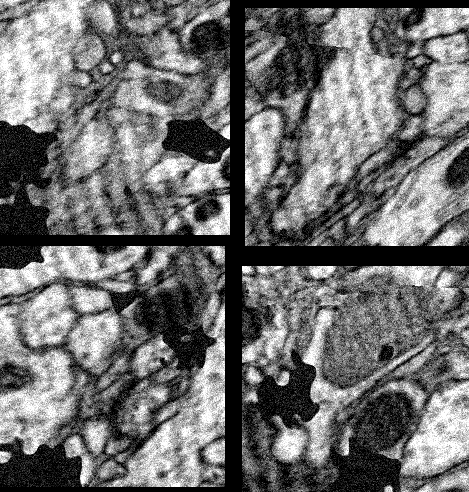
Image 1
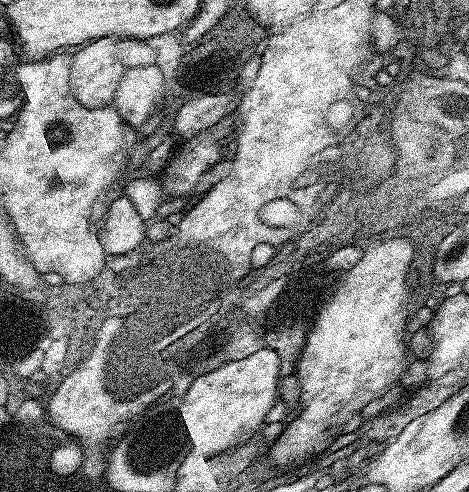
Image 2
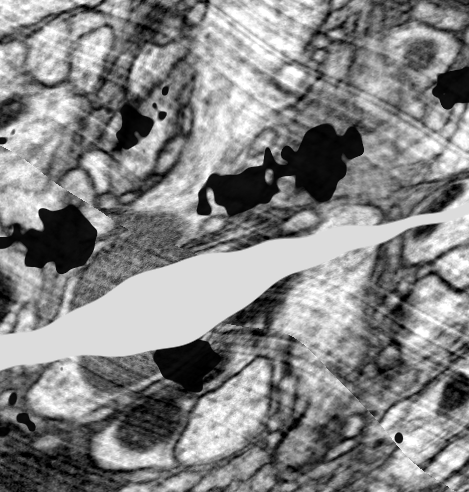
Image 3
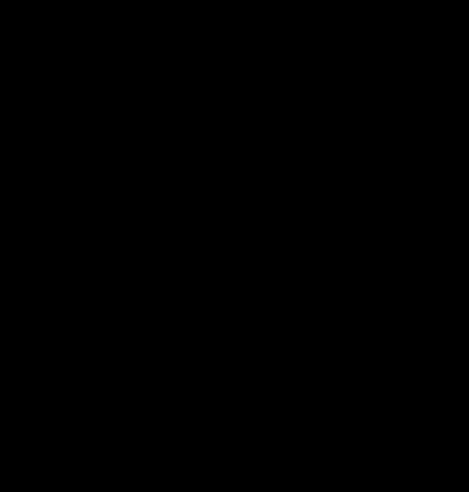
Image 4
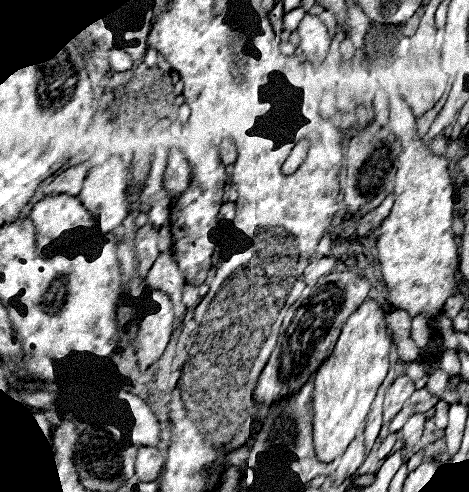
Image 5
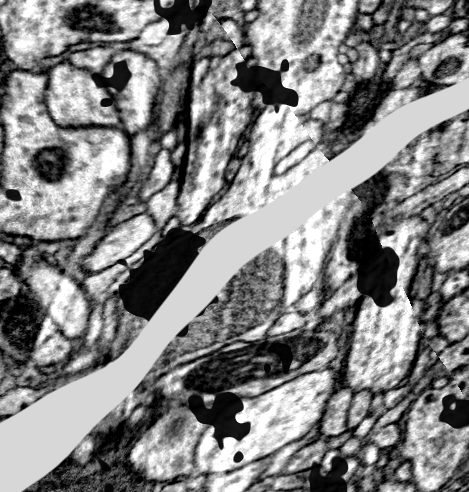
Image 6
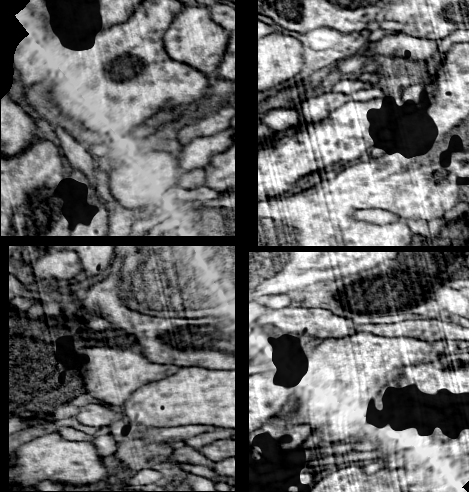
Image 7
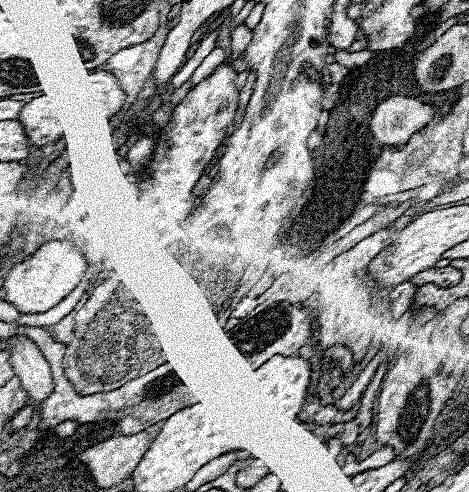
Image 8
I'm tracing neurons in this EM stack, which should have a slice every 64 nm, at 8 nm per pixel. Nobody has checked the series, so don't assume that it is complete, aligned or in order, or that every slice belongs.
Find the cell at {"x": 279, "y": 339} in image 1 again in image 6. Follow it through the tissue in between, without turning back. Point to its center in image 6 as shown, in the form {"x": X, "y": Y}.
{"x": 56, "y": 349}

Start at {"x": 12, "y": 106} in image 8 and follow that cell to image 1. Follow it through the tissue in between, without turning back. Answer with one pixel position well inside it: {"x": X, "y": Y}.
{"x": 90, "y": 300}

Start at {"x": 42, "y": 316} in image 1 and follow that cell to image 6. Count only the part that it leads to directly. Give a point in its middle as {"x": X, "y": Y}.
{"x": 79, "y": 96}

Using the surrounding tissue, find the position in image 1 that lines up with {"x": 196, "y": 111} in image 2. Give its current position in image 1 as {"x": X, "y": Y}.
{"x": 153, "y": 349}

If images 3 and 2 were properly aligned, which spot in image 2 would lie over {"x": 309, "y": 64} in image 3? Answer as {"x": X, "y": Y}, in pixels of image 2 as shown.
{"x": 356, "y": 102}

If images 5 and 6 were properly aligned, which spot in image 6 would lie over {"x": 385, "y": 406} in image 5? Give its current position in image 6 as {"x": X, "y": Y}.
{"x": 282, "y": 468}

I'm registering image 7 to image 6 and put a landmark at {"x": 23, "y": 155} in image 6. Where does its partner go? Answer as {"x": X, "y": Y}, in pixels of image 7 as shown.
{"x": 114, "y": 47}

